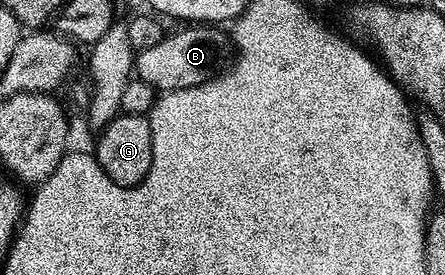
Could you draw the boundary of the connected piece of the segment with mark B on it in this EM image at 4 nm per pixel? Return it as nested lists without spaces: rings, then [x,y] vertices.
[[[193,23],[181,27],[178,33],[166,32],[156,47],[136,54],[135,77],[143,84],[150,85],[161,93],[173,93],[177,89],[186,89],[210,81],[226,68],[231,57],[231,41],[220,33],[220,28],[205,23]]]

